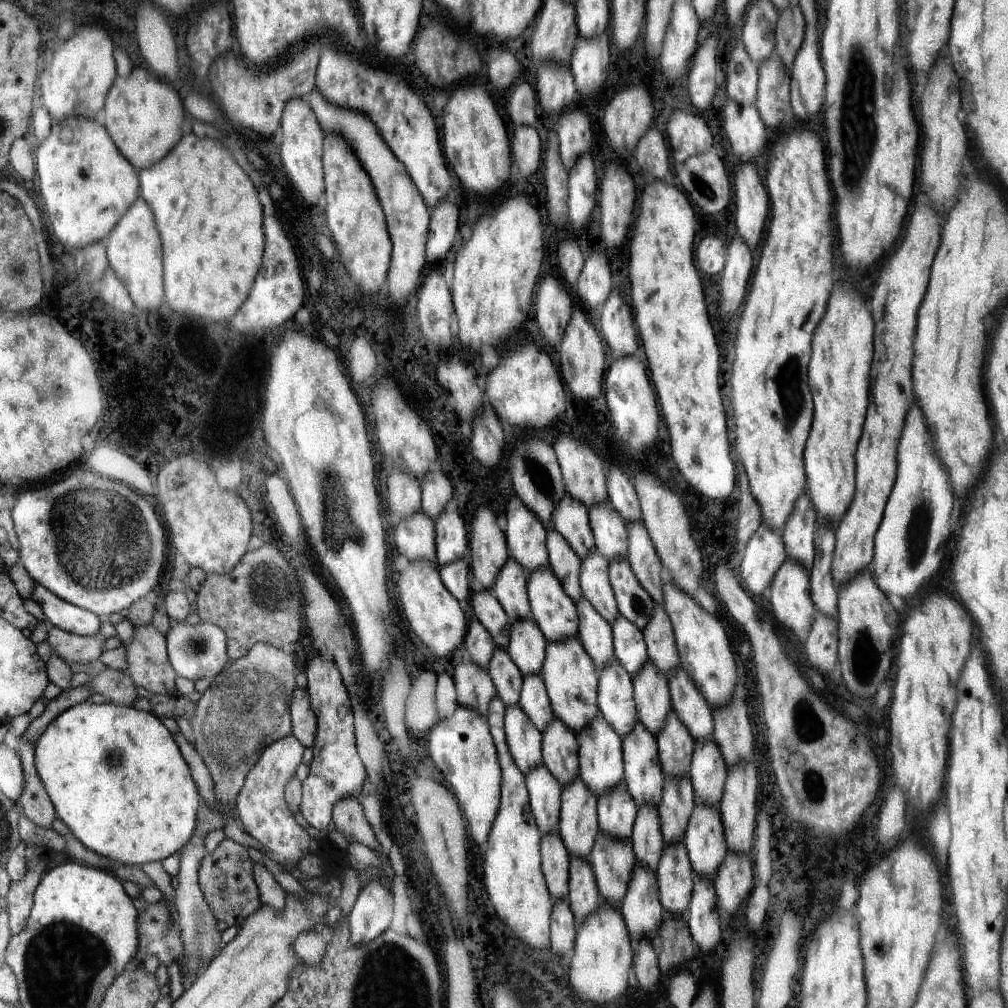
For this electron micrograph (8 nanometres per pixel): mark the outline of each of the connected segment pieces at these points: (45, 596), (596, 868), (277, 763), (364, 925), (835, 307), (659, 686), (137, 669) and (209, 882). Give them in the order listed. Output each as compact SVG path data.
M35 584L31 597L45 614L49 625L82 636L100 636L102 619L92 611L74 606L45 586Z
M599 830L589 858L602 900L611 907L620 910L621 902L624 900L628 885L635 871L635 865L637 864L631 841L614 839Z
M292 734L269 744L245 776L244 786L237 798L238 818L245 832L253 836L268 850L270 857L283 869L291 872L300 860L310 854L310 836L300 827L285 801L284 789L296 769L302 764L302 743Z
M378 881L368 883L357 896L349 912L350 942L367 945L390 926L393 897L388 888Z
M836 284L812 340L808 376L814 396L814 422L803 452L806 490L818 522L824 525L839 524L855 495L855 452L871 395L872 334L874 322L864 308L864 300L854 288Z
M649 660L633 680L633 699L638 722L656 736L667 723L672 711L671 694L666 677Z
M155 626L134 628L134 637L125 646L127 674L153 695L176 694L176 671L168 658L165 636Z
M226 838L205 854L201 864L200 887L214 918L217 921L223 920L229 927L235 926L239 930L243 922L262 906L259 890L253 877L253 862L247 854L247 848Z

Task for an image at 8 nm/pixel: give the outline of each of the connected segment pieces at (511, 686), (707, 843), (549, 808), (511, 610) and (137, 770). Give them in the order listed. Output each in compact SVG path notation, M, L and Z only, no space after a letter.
M495 648L487 673L505 708L516 706L521 695L523 676L510 655L503 649Z
M696 802L683 843L693 872L713 882L729 851L719 810Z
M544 764L525 776L530 808L540 834L559 834L561 784Z
M509 556L491 588L510 622L533 618L527 595L527 577L523 566Z
M84 701L57 716L46 727L35 746L37 773L56 808L57 816L68 826L70 836L81 842L83 849L88 849L104 858L125 865L141 867L143 864L151 862L165 863L168 857L175 852L182 852L183 846L192 838L198 819L196 812L198 812L198 806L200 806L202 798L198 794L196 783L190 776L190 770L188 770L186 762L184 762L184 758L178 750L173 734L152 712L141 711L133 706L118 706L114 703L90 704L90 702Z

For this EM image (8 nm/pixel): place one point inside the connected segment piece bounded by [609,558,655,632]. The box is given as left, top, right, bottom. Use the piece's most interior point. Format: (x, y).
(633, 602)

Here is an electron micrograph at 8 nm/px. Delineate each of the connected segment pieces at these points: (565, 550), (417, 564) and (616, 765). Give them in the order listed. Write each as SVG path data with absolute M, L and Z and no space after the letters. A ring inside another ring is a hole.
M552 528L547 532L546 548L550 570L562 583L567 596L576 603L583 596L579 585L581 558L578 558L566 539Z
M414 561L404 573L395 575L402 610L410 628L436 656L451 656L462 644L467 632L466 616L460 603L446 590L440 578L439 566L429 561Z
M598 714L581 733L578 733L578 740L580 778L598 798L606 791L616 788L624 780L622 740L601 714Z

